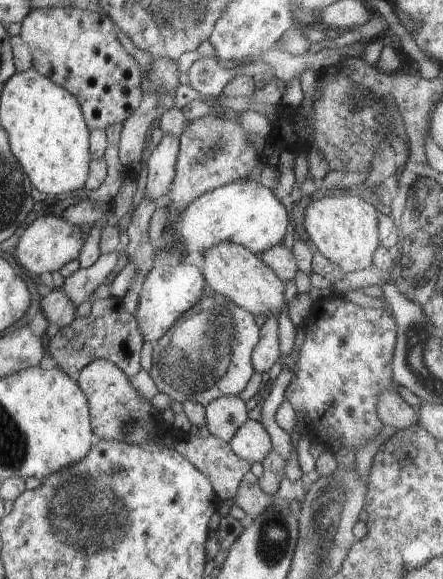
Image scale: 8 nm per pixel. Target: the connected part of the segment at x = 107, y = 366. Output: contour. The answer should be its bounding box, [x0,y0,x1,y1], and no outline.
[77,358,160,444]

